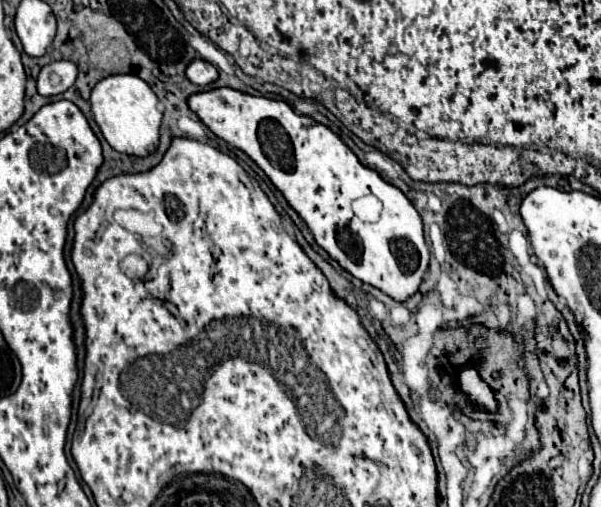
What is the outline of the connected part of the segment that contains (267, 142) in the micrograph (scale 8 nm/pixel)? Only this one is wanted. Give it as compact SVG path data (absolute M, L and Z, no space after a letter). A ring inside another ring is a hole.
M230 87L196 93L188 103L216 137L244 151L268 175L288 205L304 219L318 247L342 269L398 303L408 301L418 291L430 261L418 211L398 187L364 167L336 133L294 113L284 101L254 97ZM368 193L376 193L384 203L378 223L364 223L352 213L350 203Z

